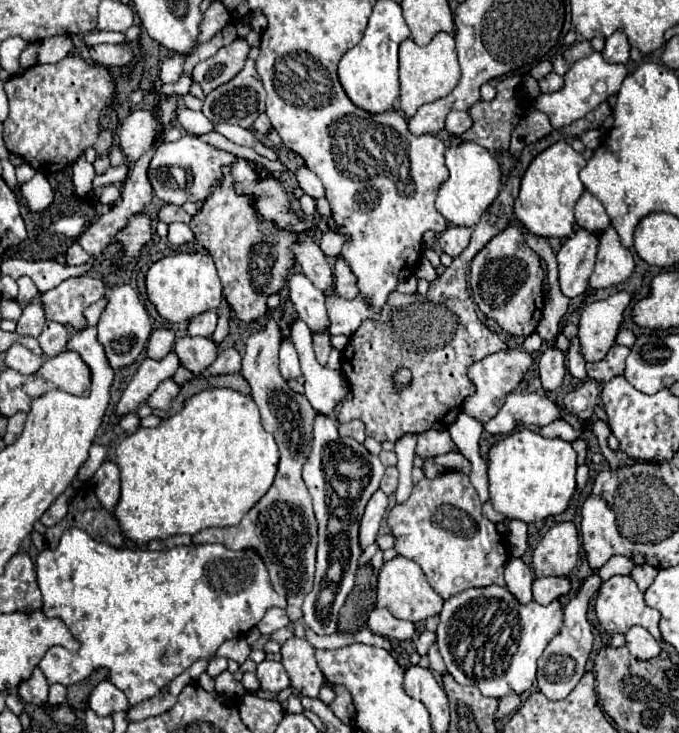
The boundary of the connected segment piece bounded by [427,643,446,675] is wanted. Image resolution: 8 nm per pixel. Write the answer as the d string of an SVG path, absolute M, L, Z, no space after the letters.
M436 643L429 648L427 655L429 659L429 668L443 675L446 672L446 667Z

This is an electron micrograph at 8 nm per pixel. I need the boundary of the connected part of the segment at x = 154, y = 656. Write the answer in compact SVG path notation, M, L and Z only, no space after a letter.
M68 528L56 550L45 549L36 558L38 586L44 598L46 616L58 616L80 640L80 650L72 654L54 646L40 660L48 684L76 684L96 668L110 670L110 682L126 692L130 708L156 696L170 680L190 668L196 660L208 660L232 638L246 636L266 614L266 608L286 608L286 598L278 596L270 584L268 568L254 548L232 552L222 544L190 544L172 550L150 552L144 548L112 548L92 540L78 528Z

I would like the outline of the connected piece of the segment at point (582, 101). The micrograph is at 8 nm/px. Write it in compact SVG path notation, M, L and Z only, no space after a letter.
M594 52L582 60L576 60L570 68L570 72L566 72L564 76L564 86L558 92L552 94L540 94L532 106L538 108L540 112L544 112L550 118L550 124L554 130L568 126L580 118L584 118L588 112L592 112L600 102L608 100L612 94L618 92L622 80L626 78L628 70L624 64L610 64L602 58L600 52Z

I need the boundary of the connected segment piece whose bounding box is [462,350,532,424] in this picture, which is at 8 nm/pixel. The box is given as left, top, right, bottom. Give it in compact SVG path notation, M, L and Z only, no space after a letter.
M504 350L504 352L490 354L490 356L482 358L480 362L474 362L468 370L468 376L476 386L476 394L464 400L462 412L470 414L472 418L476 418L482 424L488 422L490 418L494 418L496 412L502 408L506 396L520 384L522 376L530 370L530 366L532 366L532 356L524 350Z

